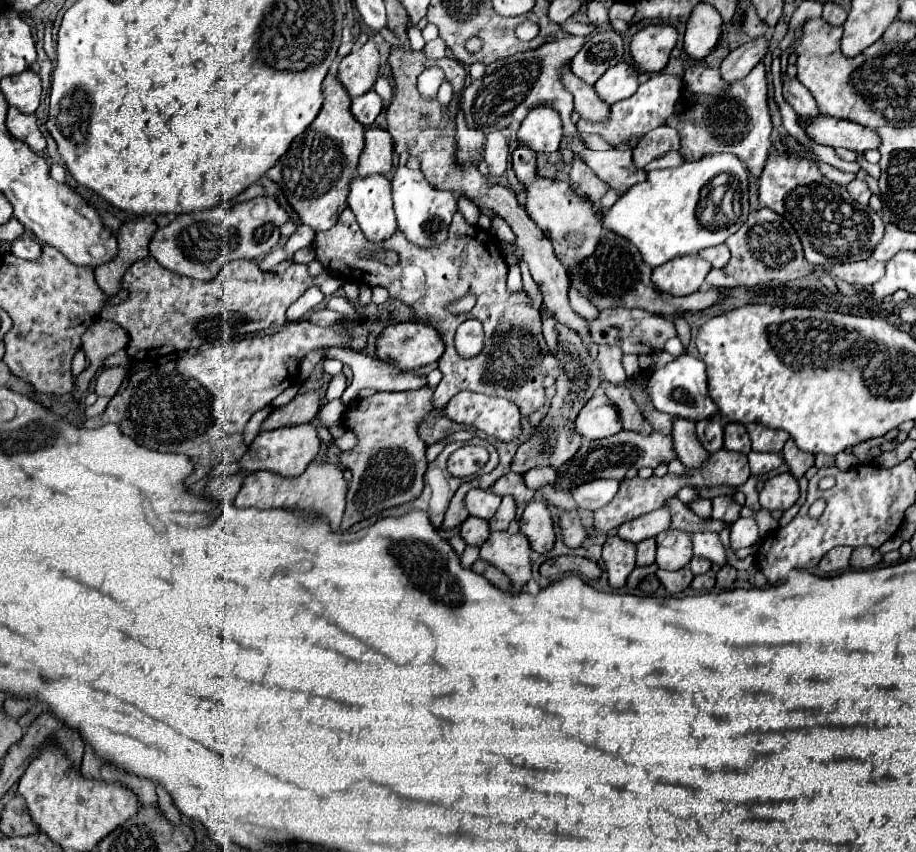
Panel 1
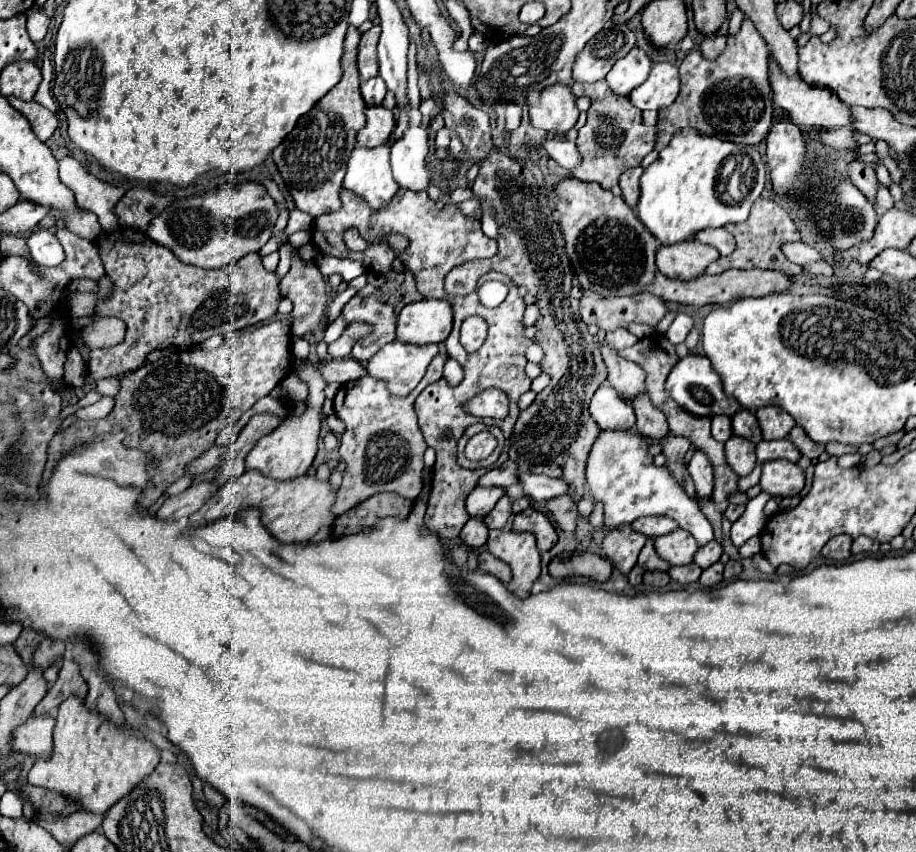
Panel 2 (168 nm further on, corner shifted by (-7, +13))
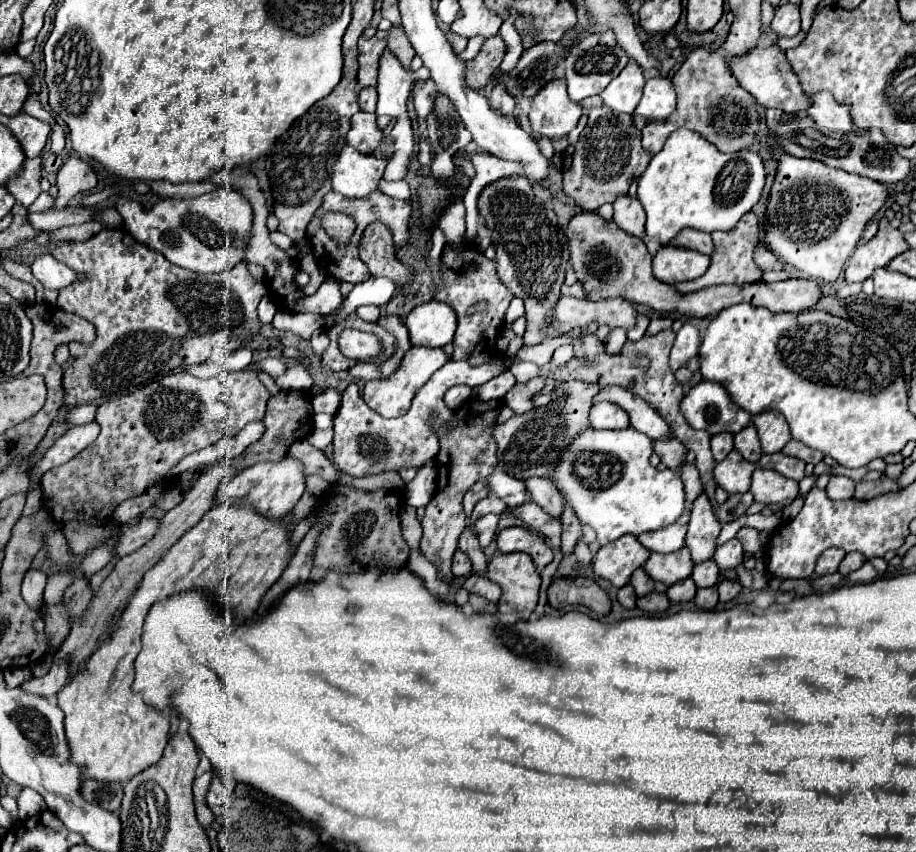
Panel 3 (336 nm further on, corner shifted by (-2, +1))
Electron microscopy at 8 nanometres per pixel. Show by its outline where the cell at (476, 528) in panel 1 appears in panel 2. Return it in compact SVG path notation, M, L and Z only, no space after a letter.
M469 518L461 530L461 540L471 548L481 548L487 542L489 528L485 526L483 518Z

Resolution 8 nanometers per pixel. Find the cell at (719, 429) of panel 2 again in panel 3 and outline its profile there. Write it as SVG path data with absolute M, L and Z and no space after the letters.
M722 432L722 434L716 434L712 436L710 440L710 446L712 446L712 454L714 454L714 460L720 462L724 456L728 456L734 448L734 436L728 434L728 432Z

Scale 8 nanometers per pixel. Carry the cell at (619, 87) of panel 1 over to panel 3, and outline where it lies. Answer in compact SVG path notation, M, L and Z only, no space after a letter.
M628 62L626 68L606 86L606 90L600 94L600 98L614 112L632 114L642 98L644 82L646 80L644 80L642 68L636 62Z

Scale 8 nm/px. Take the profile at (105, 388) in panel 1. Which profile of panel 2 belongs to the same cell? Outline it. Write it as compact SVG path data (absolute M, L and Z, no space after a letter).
M109 376L109 378L101 378L97 382L97 392L101 392L103 396L115 396L119 390L119 378L117 376Z

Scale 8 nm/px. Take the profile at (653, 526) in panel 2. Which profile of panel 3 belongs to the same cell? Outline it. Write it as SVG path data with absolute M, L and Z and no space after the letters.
M686 510L672 526L664 530L654 530L654 532L644 532L638 536L638 540L650 550L650 552L660 552L660 554L670 554L676 552L684 546L686 538L686 528L688 528L688 518L690 510Z

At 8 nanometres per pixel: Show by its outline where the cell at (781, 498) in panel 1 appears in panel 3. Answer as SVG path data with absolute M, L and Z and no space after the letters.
M756 468L752 474L752 488L756 502L762 504L780 504L788 506L798 496L798 482L784 478L776 470Z

